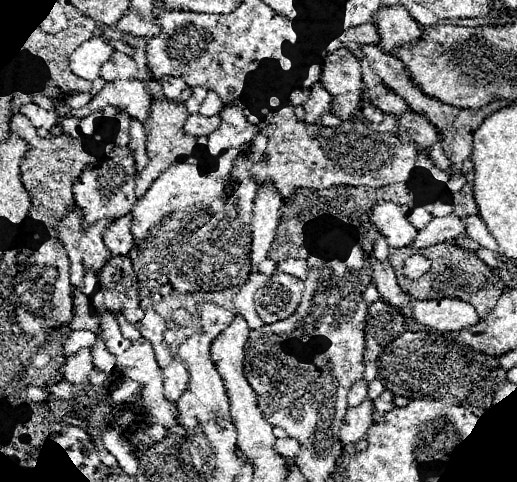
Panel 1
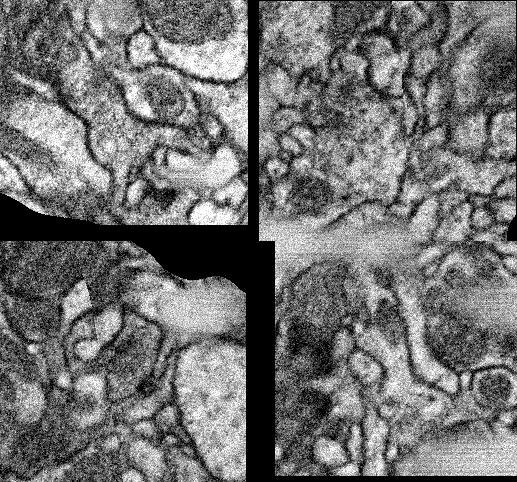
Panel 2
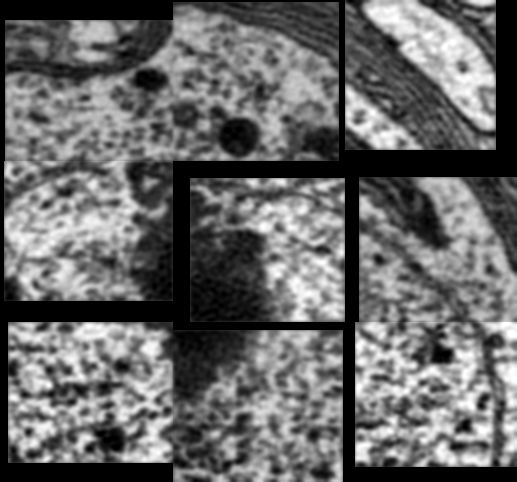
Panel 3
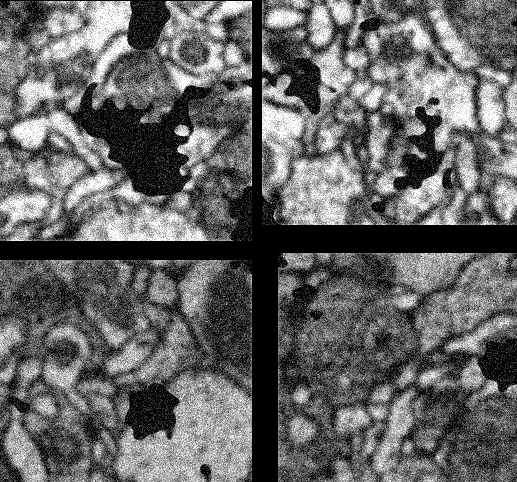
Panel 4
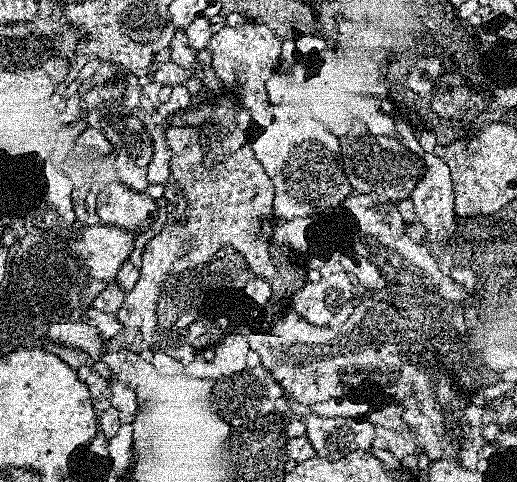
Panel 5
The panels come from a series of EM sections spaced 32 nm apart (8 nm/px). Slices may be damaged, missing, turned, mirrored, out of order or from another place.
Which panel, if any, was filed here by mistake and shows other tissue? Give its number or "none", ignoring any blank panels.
3

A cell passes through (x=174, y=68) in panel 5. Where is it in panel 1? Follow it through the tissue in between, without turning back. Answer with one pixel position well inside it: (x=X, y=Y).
(x=173, y=88)

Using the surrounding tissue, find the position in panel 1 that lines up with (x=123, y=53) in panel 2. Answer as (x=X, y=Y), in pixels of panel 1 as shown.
(x=98, y=243)

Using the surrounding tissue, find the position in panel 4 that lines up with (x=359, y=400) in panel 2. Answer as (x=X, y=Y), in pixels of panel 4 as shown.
(x=358, y=480)

